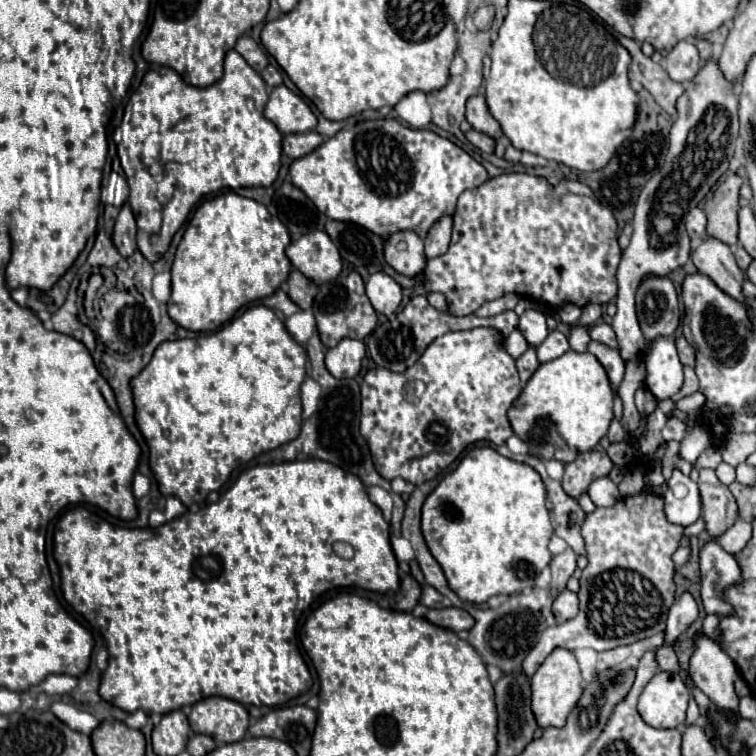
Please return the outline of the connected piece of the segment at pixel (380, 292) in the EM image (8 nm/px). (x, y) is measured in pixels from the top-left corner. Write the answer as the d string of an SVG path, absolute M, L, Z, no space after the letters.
M373 273L367 281L367 297L377 313L391 315L401 305L401 287L387 273Z

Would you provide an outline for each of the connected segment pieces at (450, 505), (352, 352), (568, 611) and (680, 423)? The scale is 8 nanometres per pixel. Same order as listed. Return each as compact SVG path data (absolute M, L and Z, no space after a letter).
M473 447L459 461L457 469L447 473L429 493L421 515L423 537L429 551L441 565L449 587L461 599L479 605L493 595L521 593L535 585L535 577L551 561L547 545L553 535L553 525L545 499L545 485L533 467L507 459L491 447Z
M343 339L339 345L331 347L325 357L329 373L337 379L351 379L361 371L361 361L365 357L365 345L359 339Z
M565 589L555 601L553 601L553 615L557 619L557 623L563 623L571 617L577 615L579 609L579 601L577 601L577 593L571 593L569 589Z
M673 417L661 431L665 441L681 441L685 437L685 421L681 417Z

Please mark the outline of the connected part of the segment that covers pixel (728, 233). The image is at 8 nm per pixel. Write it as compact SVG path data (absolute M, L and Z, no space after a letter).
M733 173L729 175L707 199L707 233L721 239L727 245L737 243L737 211L739 211L739 189L743 179Z

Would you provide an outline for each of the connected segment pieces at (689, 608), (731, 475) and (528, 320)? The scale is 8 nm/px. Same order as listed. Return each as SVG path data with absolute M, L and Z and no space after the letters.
M689 591L681 593L671 605L671 613L667 617L667 637L665 643L673 643L681 633L689 629L689 625L699 617L699 607Z
M721 463L715 471L717 471L717 477L723 485L731 485L735 481L735 467L731 467L727 463Z
M525 309L525 313L519 317L519 329L529 341L529 345L537 347L547 337L547 325L545 325L545 313L537 309Z

